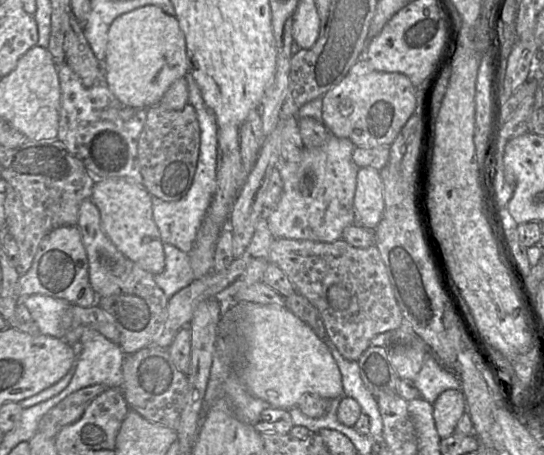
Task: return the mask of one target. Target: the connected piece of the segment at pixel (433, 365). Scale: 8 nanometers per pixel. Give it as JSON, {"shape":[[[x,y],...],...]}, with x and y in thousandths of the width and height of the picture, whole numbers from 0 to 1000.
{"shape":[[[790,767],[772,818],[759,835],[774,875],[798,886],[824,855],[849,857],[849,844],[833,815],[820,811]]]}

